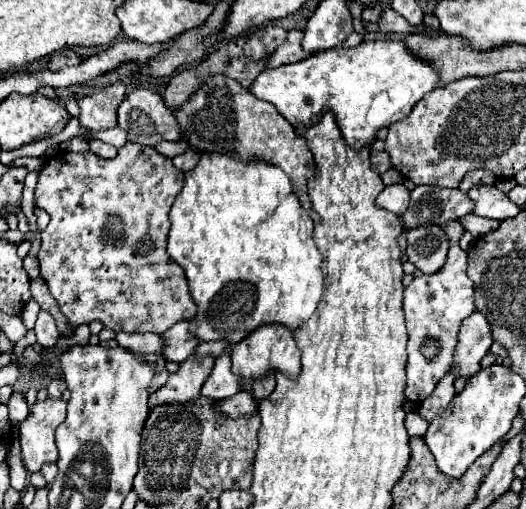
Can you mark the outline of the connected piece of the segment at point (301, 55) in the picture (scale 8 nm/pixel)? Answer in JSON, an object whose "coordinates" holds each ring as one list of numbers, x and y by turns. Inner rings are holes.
{"coordinates":[[292,29,288,31,288,39,270,55,268,59,268,67,280,67,286,63,296,63,302,61,314,53,308,53,302,49,302,39,304,39,304,31]]}

